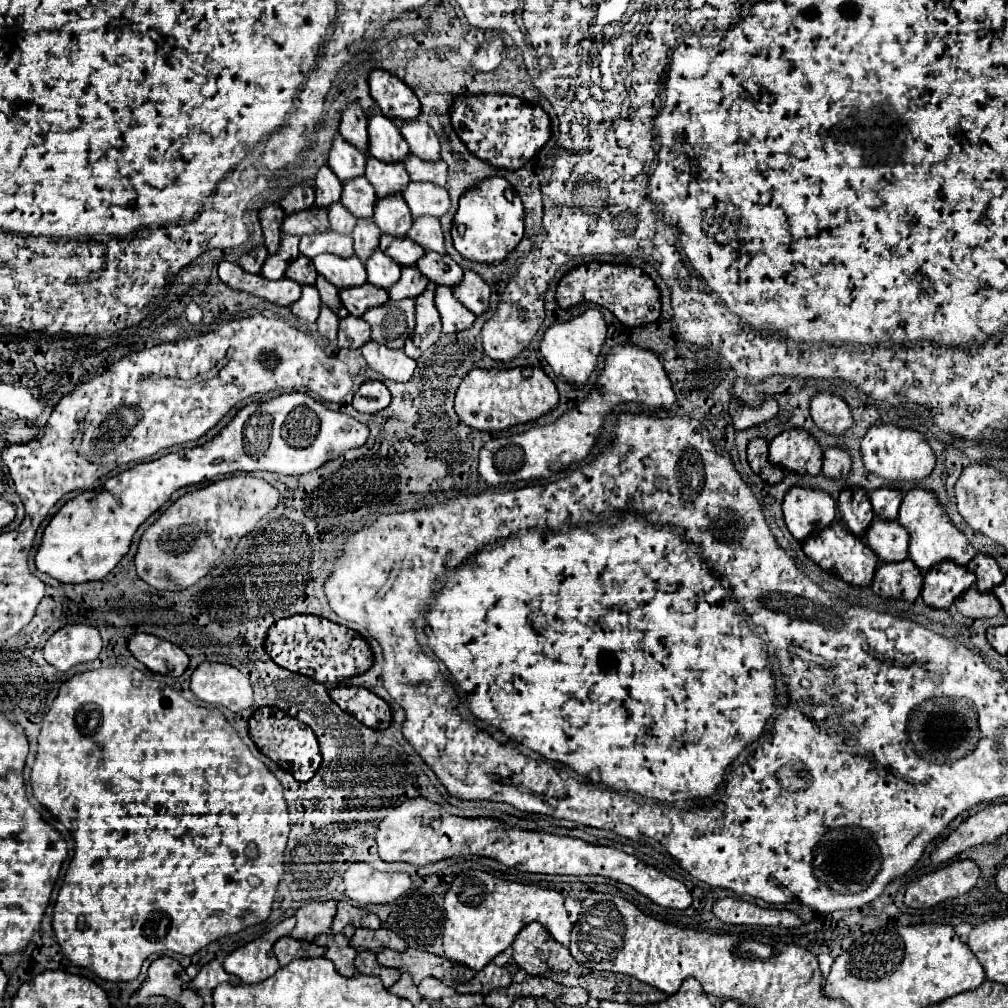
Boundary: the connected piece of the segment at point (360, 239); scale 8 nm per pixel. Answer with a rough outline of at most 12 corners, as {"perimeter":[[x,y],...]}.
{"perimeter":[[372,218],[356,222],[354,252],[366,262],[378,248],[380,228]]}

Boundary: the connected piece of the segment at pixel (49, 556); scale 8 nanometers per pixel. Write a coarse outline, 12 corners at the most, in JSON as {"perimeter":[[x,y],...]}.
{"perimeter":[[308,394],[68,500],[34,556],[102,580],[172,492],[232,472],[306,474],[368,428]]}

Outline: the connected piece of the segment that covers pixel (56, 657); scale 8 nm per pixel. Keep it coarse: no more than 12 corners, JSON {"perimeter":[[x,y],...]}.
{"perimeter":[[70,624],[50,636],[44,658],[66,672],[96,660],[100,632]]}

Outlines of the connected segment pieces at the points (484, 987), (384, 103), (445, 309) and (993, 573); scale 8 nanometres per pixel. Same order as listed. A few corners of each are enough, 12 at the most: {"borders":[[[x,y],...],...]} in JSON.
{"borders":[[[490,962],[460,994],[484,994],[508,988],[508,970]],[[372,70],[372,98],[388,118],[418,118],[420,102],[400,78]],[[438,284],[434,302],[442,332],[472,326],[476,316]],[[976,554],[966,568],[976,574],[980,592],[1004,580],[992,556]]]}

